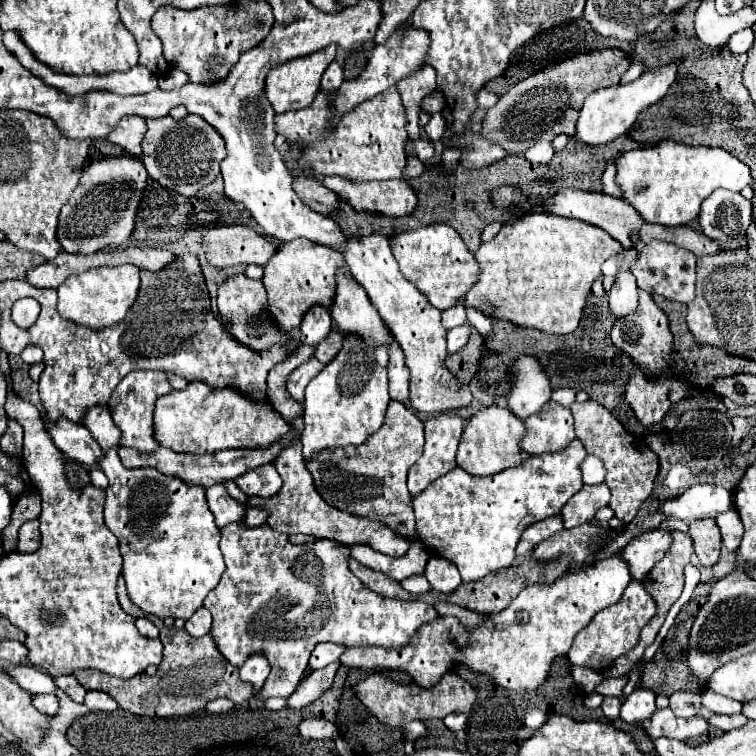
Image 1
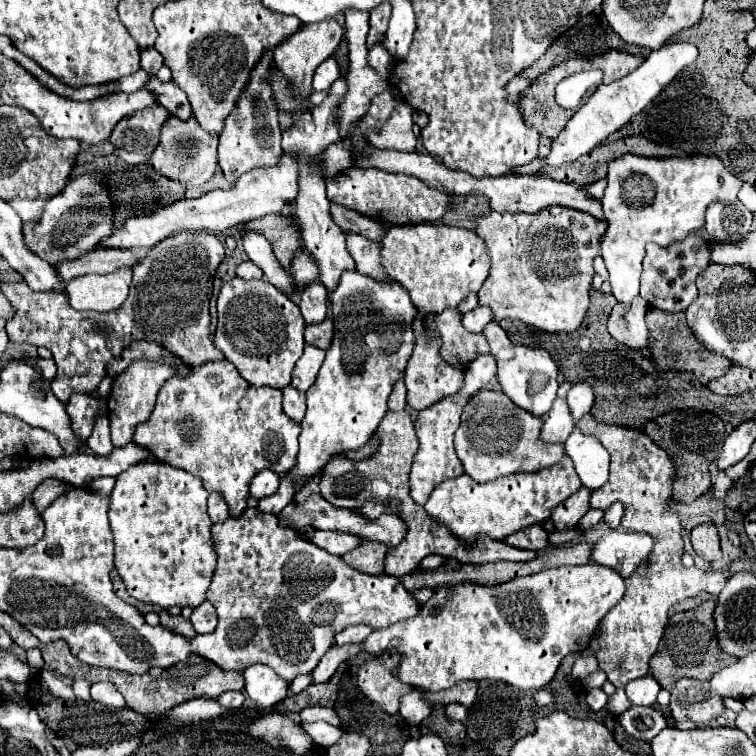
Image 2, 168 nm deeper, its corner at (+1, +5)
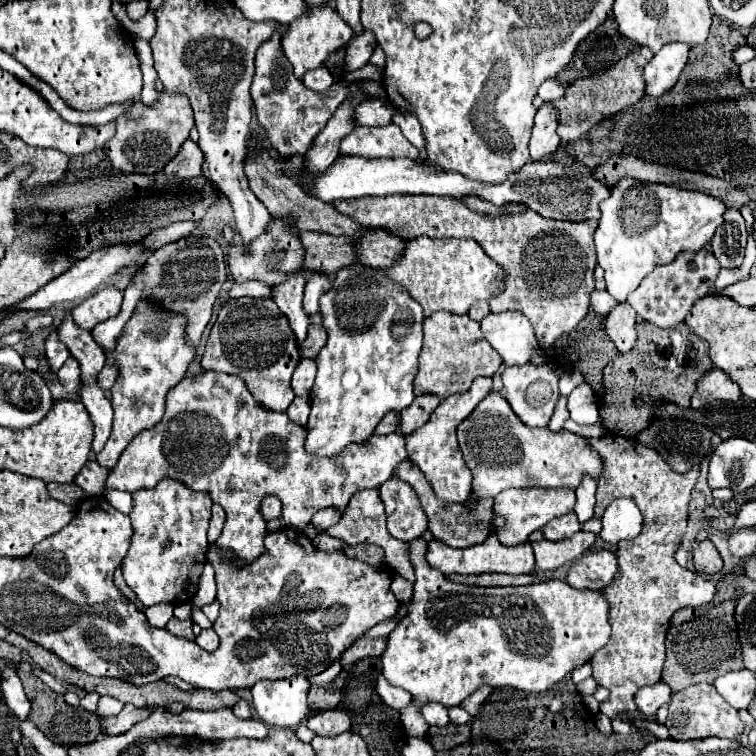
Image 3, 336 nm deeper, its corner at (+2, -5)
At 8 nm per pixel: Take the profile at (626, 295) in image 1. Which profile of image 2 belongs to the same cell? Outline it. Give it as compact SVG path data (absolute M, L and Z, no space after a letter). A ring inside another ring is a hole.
M625 154L609 162L607 188L601 198L607 218L607 232L601 240L601 256L609 270L611 292L617 302L629 304L639 296L641 260L645 244L671 244L705 224L705 208L721 198L735 200L743 180L735 176L719 156L693 154L685 158L645 158Z

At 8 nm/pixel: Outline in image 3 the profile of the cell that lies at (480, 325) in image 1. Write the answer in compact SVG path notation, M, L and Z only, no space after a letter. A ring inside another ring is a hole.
M524 364L524 366L508 366L502 372L502 382L504 382L504 390L502 396L510 402L514 414L530 428L542 428L548 426L552 414L554 414L554 406L558 402L558 378L556 374L548 368L534 368L532 364Z

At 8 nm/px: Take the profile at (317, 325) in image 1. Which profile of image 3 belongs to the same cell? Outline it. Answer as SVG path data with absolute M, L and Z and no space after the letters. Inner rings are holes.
M310 272L308 280L306 280L306 292L304 292L304 310L310 316L318 314L318 300L324 292L328 292L330 286L332 286L330 276L320 274L320 272Z

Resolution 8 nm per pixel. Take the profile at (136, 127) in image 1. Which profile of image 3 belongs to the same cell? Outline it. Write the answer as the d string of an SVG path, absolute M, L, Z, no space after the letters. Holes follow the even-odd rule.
M160 92L160 98L152 104L152 106L146 106L142 104L140 100L138 102L132 102L128 106L126 112L122 112L118 118L116 118L116 134L104 144L104 152L108 156L108 160L112 162L112 166L124 174L128 172L138 172L138 174L146 174L146 176L152 176L160 170L164 170L164 166L178 154L180 146L188 140L188 134L190 130L194 128L194 116L192 116L192 108L190 108L190 102L188 102L188 96L186 94L168 94L168 92Z

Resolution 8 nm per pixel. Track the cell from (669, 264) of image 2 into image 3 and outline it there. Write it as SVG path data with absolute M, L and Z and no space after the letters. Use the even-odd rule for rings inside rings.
M708 246L700 252L680 252L680 256L676 256L676 260L668 266L654 268L654 272L650 272L642 280L642 284L628 296L628 304L646 322L656 324L660 328L674 328L684 322L694 302L708 294L708 290L714 286L718 270L720 264L716 264L716 258L712 256L712 250Z

